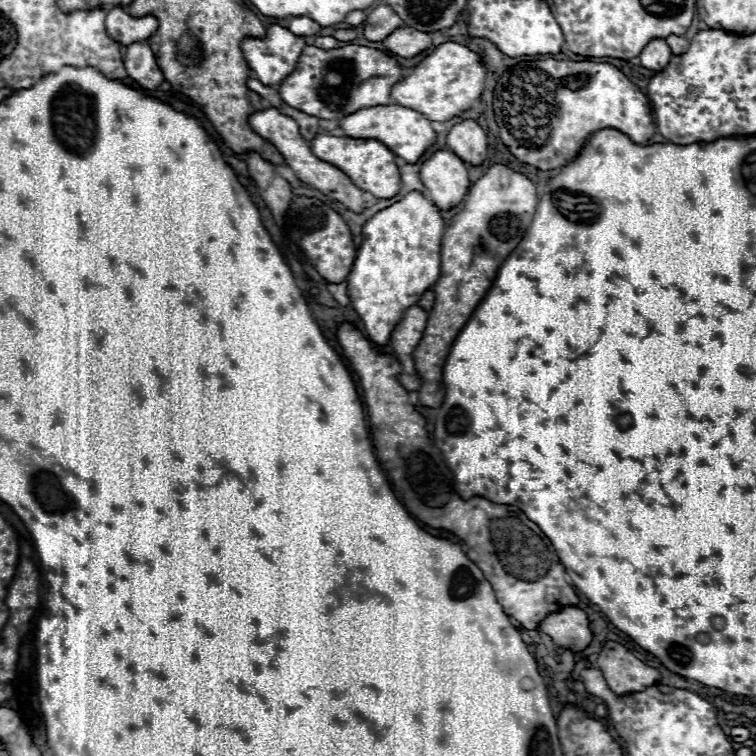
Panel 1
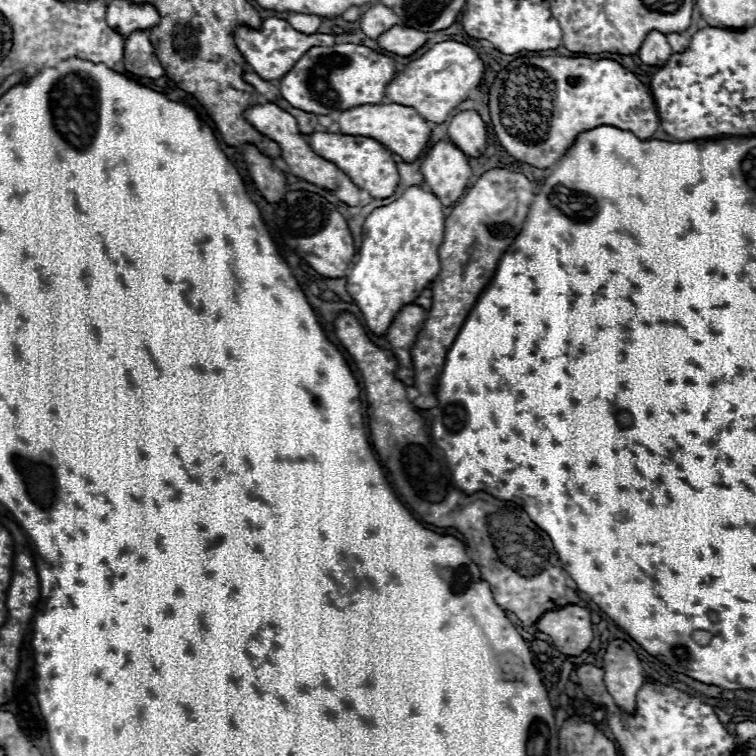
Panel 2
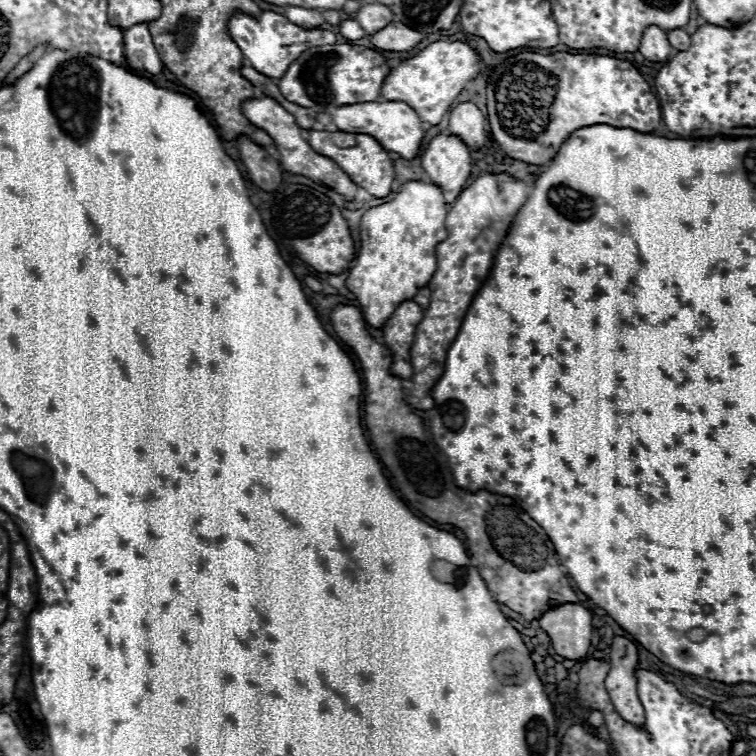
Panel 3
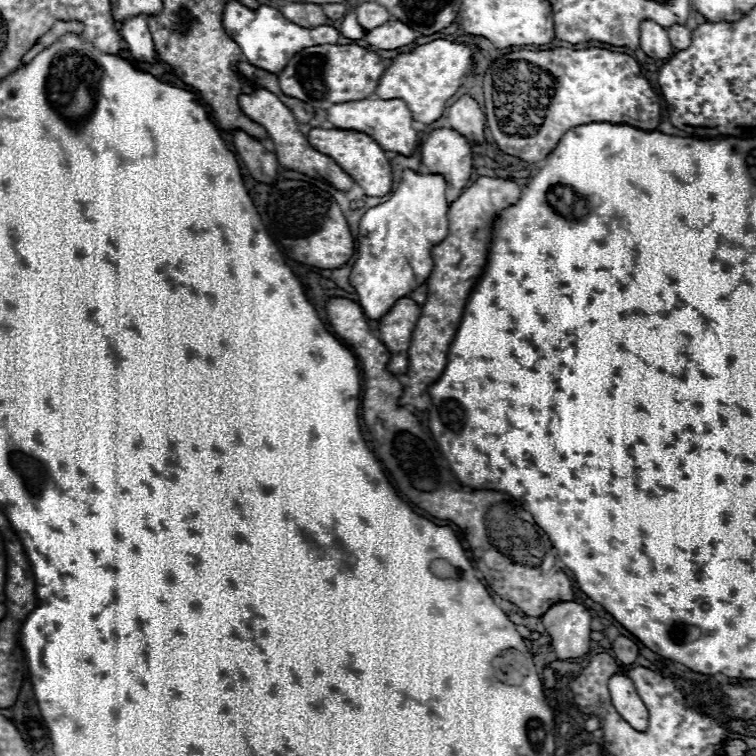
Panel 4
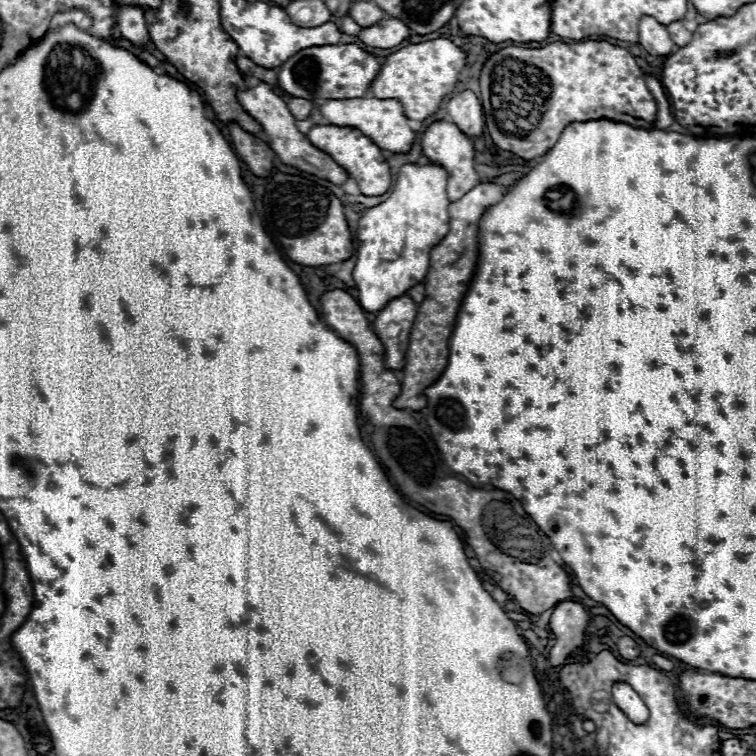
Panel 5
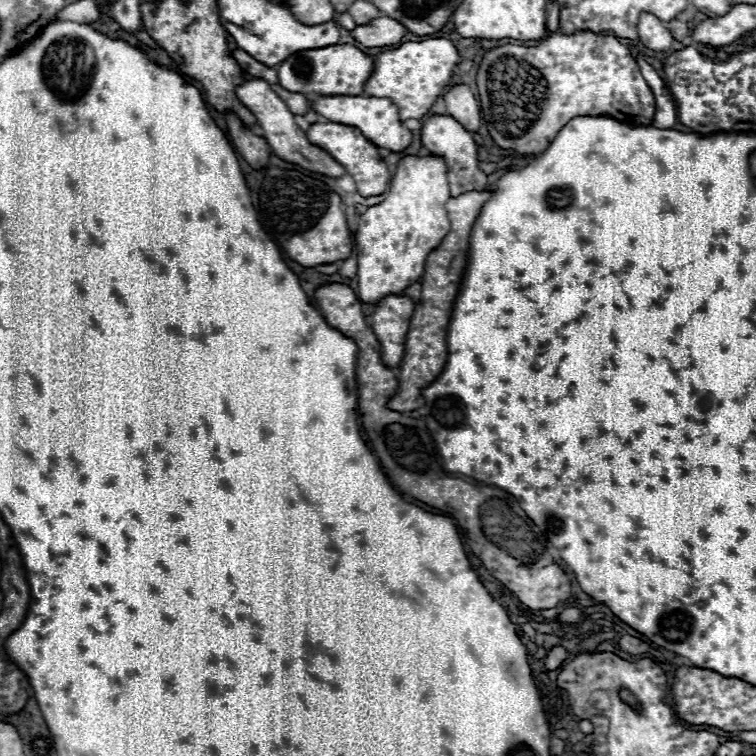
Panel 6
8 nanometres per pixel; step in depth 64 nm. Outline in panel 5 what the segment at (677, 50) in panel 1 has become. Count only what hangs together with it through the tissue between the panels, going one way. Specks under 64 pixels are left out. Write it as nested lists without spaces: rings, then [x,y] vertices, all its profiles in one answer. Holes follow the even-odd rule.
[[[672,22],[672,24],[666,26],[666,30],[670,30],[670,38],[678,46],[686,46],[692,38],[692,32],[682,22]]]

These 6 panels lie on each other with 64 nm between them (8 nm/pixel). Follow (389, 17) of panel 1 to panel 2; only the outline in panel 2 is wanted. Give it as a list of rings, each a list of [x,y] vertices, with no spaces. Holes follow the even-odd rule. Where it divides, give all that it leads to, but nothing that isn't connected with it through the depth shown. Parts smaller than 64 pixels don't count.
[[[376,4],[376,6],[370,6],[362,16],[360,16],[360,28],[362,32],[376,40],[382,32],[386,32],[388,28],[392,28],[394,24],[398,24],[400,18],[384,4]]]

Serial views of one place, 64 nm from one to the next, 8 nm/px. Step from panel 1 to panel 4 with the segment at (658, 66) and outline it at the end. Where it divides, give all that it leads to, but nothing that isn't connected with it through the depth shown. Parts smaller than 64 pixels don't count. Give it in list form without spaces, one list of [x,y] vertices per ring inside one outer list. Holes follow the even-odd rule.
[[[644,20],[640,26],[640,48],[650,58],[670,58],[674,50],[666,28],[658,26],[652,20]]]

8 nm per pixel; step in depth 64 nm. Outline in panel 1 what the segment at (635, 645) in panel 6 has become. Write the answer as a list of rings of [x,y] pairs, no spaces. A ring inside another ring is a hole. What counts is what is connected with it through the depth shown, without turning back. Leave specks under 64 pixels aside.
[[[612,642],[600,652],[600,670],[616,696],[630,696],[660,680],[656,668],[640,662],[626,646]]]

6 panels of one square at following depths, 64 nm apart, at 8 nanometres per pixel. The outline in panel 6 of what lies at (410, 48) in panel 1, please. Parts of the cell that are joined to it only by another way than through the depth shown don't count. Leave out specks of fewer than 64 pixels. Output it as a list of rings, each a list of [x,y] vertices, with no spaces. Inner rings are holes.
[[[380,16],[380,18],[374,18],[370,20],[368,24],[364,26],[356,26],[350,36],[354,40],[358,40],[362,46],[390,46],[390,44],[396,44],[402,40],[402,36],[406,34],[406,28],[394,20],[394,18],[388,18],[388,16]]]

